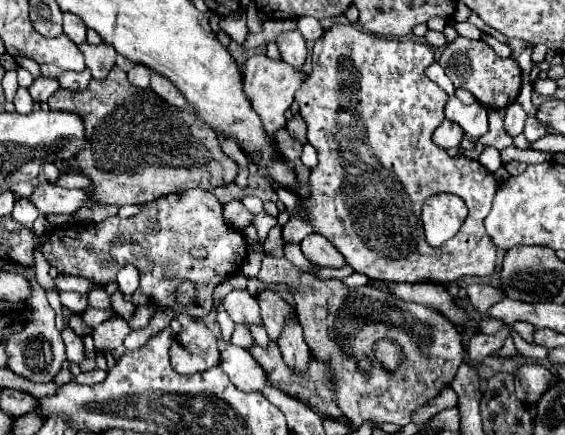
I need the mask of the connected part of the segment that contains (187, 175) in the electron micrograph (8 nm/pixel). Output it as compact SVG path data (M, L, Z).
M115 67L109 73L109 77L103 81L91 79L89 87L81 93L57 89L49 97L47 105L51 111L71 111L83 117L87 147L75 153L71 161L59 161L59 165L61 169L63 165L71 165L71 169L83 169L81 175L91 179L89 191L91 191L93 203L117 205L117 207L143 205L169 193L179 193L179 191L193 189L193 187L211 191L213 187L235 181L237 163L221 151L215 131L211 127L203 125L203 121L199 121L199 117L195 117L191 109L175 109L173 105L167 105L167 101L163 101L155 91L133 87L127 81L125 71L121 71L119 67Z

